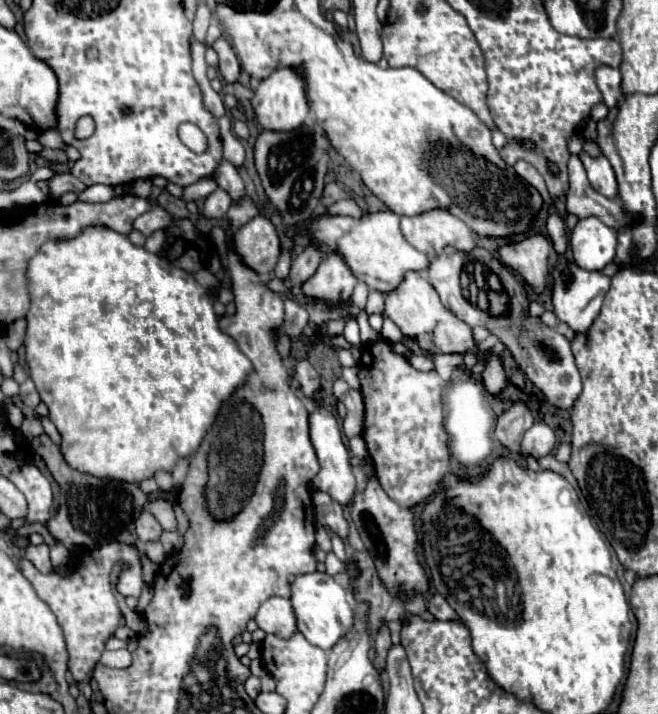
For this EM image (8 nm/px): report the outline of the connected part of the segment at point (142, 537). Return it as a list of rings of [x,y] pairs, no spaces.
[[[144,510],[144,512],[140,514],[140,518],[136,520],[136,534],[138,534],[138,540],[140,540],[140,542],[160,540],[160,536],[162,536],[162,526],[158,524],[158,520],[156,520],[148,510]]]

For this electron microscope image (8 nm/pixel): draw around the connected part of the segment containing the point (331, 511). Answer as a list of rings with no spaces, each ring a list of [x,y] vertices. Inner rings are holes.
[[[314,492],[312,496],[312,502],[314,502],[314,516],[316,516],[316,522],[320,526],[326,526],[330,530],[334,530],[345,546],[348,545],[349,525],[342,514],[342,506],[332,500],[326,492]]]

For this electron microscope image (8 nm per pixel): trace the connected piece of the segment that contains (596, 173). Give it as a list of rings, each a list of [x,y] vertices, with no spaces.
[[[580,154],[584,168],[588,172],[588,180],[592,184],[592,188],[596,192],[600,192],[606,198],[616,198],[616,176],[614,170],[610,166],[610,162],[606,160],[606,156],[598,156],[598,158],[590,158],[588,154]]]

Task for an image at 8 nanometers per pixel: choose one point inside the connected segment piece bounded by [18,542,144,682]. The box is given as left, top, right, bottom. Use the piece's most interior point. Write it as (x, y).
(84, 602)

